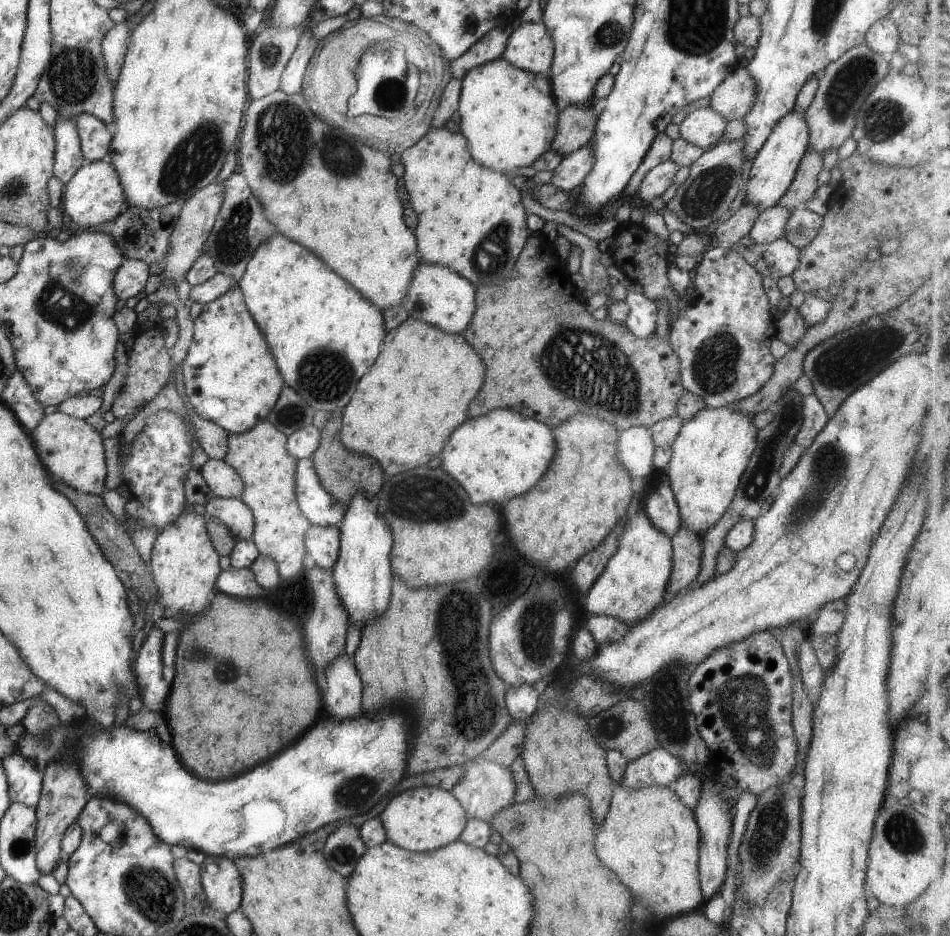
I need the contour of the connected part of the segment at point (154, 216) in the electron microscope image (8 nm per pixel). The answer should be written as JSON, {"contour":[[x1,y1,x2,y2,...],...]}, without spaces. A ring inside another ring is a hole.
{"contour":[[181,202,170,203,153,209,143,209,136,205,129,206,113,221,105,222,88,231,102,231,112,236,126,259,138,259,147,262,149,266,153,262,159,262,162,267,167,250,169,249,169,238,176,226,181,208]]}

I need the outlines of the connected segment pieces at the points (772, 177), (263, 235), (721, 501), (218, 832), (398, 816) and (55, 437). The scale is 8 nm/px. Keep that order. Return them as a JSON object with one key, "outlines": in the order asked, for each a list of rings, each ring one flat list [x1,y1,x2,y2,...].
{"outlines":[[[793,108,776,123,756,154,750,168,749,179,745,184,745,203,755,206,759,211,774,207,779,198,788,190,808,146,809,126,805,119,805,112,801,113]],[[238,170,232,173,225,180,223,201,206,242,207,254,214,258,216,268,235,281,240,280,257,246,272,233,276,233,276,228,266,219,263,206,254,196,246,177]],[[734,404,718,408,710,408,706,406,703,409,700,409,688,422,686,422,686,424,682,425,682,428,679,430,679,433,673,442,673,457,669,460,669,468,667,471,669,485,673,490,677,505,679,506,679,513,681,514,681,527,694,531,700,538,703,537,703,534,711,526,714,526,715,522,718,522,719,518,722,518,722,515,726,512,726,509,730,506,732,500,734,500,738,483,740,482,741,476,744,474,748,461,750,460,750,457,752,456,752,453,757,445,757,434,759,429,752,422,753,417,733,408]],[[386,708,372,712,372,720,368,720,366,714,358,714,352,720,326,715,324,720,318,720,298,742,282,750,278,756,258,764,250,772,222,782,204,782,205,779,184,770,183,764,178,762,177,752,172,745,158,737,155,728,137,731,122,724,120,728,114,726,110,733,102,729,92,731,86,724,62,723,42,739,23,732,16,742,16,752,42,770,49,762,70,755,79,760,78,766,86,779,91,798,100,795,129,804,148,819,154,834,170,846,180,844,187,850,234,860,236,856,254,856,266,850,274,850,321,826,372,810,395,790,406,775,411,730,412,722,407,715,404,720,399,711,394,714]],[[422,785,396,793,379,814,387,832,387,840,414,852,436,850,459,838,466,826,466,811,452,791]],[[57,411,45,415,41,423,32,431,37,450,43,465,50,470,51,476,64,480,64,484,77,491,102,496,105,493,106,458,102,447,101,434,85,419]]]}

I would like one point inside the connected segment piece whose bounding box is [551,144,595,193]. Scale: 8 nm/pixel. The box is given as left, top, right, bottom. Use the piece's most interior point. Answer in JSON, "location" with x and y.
{"location":[573,168]}

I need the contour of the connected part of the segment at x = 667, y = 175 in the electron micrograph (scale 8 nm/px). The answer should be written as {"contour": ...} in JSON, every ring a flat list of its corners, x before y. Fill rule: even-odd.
{"contour":[[668,159,652,168,637,188,639,197,651,202,654,198,662,196,663,192,673,184,672,180,681,167,676,161]]}

